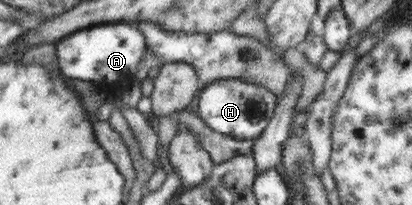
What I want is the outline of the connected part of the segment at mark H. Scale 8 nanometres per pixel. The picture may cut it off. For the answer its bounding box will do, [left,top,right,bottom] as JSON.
[195,78,278,140]

